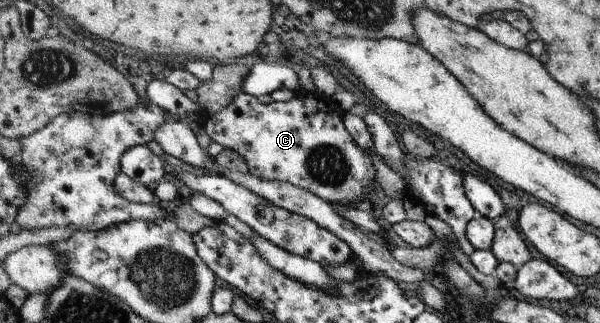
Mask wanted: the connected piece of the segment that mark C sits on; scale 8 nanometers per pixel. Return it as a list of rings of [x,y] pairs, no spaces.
[[[242,91],[231,106],[213,114],[203,115],[200,122],[211,141],[243,156],[252,175],[265,180],[291,183],[331,205],[351,203],[375,179],[375,167],[371,163],[370,155],[356,145],[355,139],[344,125],[342,112],[330,97],[307,95],[299,91],[290,101],[261,104],[257,98]]]

